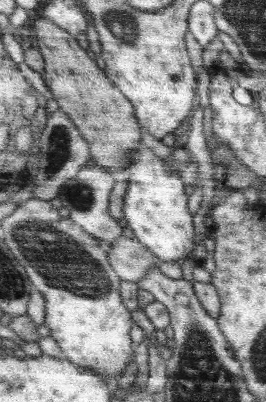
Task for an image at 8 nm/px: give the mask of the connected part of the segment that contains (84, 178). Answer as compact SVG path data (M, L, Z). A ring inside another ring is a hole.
M86 166L61 189L59 196L62 206L68 209L70 219L76 222L82 230L90 232L90 235L98 237L99 240L114 243L122 236L122 227L119 221L109 212L109 204L116 181L110 170L98 166Z

